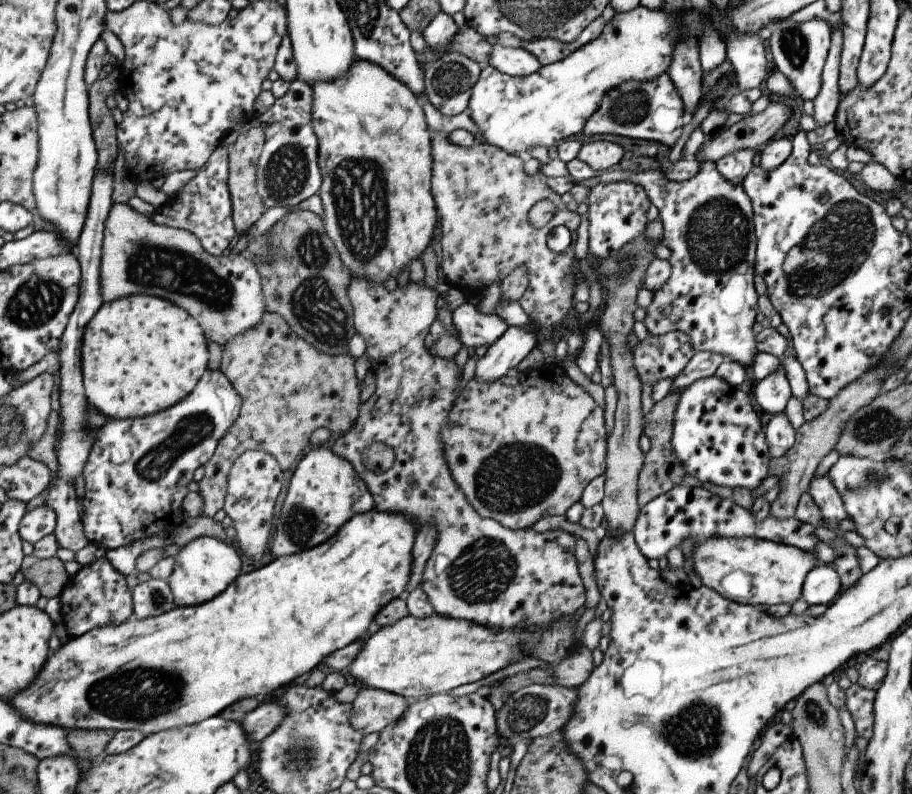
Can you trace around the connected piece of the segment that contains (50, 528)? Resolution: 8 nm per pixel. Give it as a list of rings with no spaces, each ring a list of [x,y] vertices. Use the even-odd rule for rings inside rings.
[[[42,505],[22,517],[19,535],[22,540],[34,544],[46,535],[53,534],[57,522],[56,512],[50,506]]]

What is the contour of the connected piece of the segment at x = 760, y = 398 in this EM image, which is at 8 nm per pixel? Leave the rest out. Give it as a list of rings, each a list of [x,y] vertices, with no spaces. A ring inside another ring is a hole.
[[[778,366],[776,372],[772,372],[756,383],[754,388],[754,400],[766,414],[772,416],[782,413],[786,403],[791,397],[791,388],[784,366]]]

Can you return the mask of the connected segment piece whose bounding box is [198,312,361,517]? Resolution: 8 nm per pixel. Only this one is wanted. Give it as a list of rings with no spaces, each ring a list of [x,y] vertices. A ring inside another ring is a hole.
[[[266,312],[257,326],[238,334],[222,345],[222,358],[219,370],[232,382],[242,398],[242,410],[234,426],[218,442],[214,456],[203,464],[205,474],[199,481],[199,490],[204,508],[202,516],[213,517],[223,508],[227,495],[227,478],[232,465],[244,452],[263,450],[274,456],[283,471],[300,460],[309,447],[310,435],[318,428],[328,428],[332,433],[346,434],[358,418],[360,401],[360,380],[356,377],[356,359],[346,354],[330,355],[316,350],[308,341],[302,340],[279,313]]]

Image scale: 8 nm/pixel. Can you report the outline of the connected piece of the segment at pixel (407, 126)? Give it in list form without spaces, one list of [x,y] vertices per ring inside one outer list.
[[[354,58],[350,70],[344,76],[334,78],[330,82],[322,80],[312,82],[310,88],[312,88],[312,96],[314,96],[312,98],[312,128],[318,136],[318,166],[322,171],[322,186],[318,194],[324,208],[324,213],[321,216],[326,232],[334,241],[340,260],[344,262],[355,278],[366,278],[368,282],[386,282],[388,278],[398,276],[406,266],[409,266],[410,262],[421,258],[424,254],[422,250],[426,250],[432,242],[432,234],[434,234],[432,230],[437,226],[438,211],[431,192],[432,148],[430,148],[430,144],[432,144],[432,131],[426,123],[422,105],[418,103],[417,96],[414,96],[397,78],[389,75],[381,66],[360,58]]]

